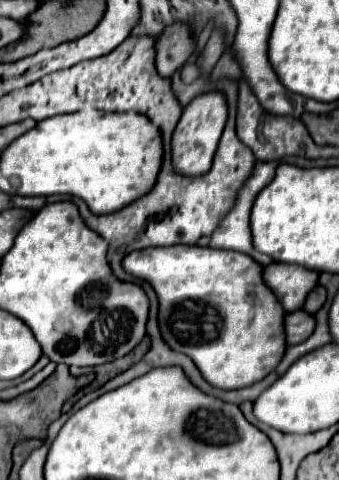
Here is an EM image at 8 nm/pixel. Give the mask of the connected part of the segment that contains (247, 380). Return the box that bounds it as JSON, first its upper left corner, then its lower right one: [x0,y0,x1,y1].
[123,244,287,390]

